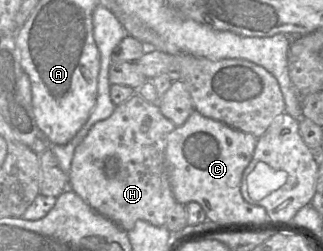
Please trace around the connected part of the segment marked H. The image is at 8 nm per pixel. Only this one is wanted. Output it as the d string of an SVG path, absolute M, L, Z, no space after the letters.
M138 93L116 106L113 114L97 122L76 147L68 173L69 188L80 196L94 211L110 219L126 232L136 222L144 220L163 227L176 205L165 158L166 139L176 126L160 111L157 103L146 101Z

